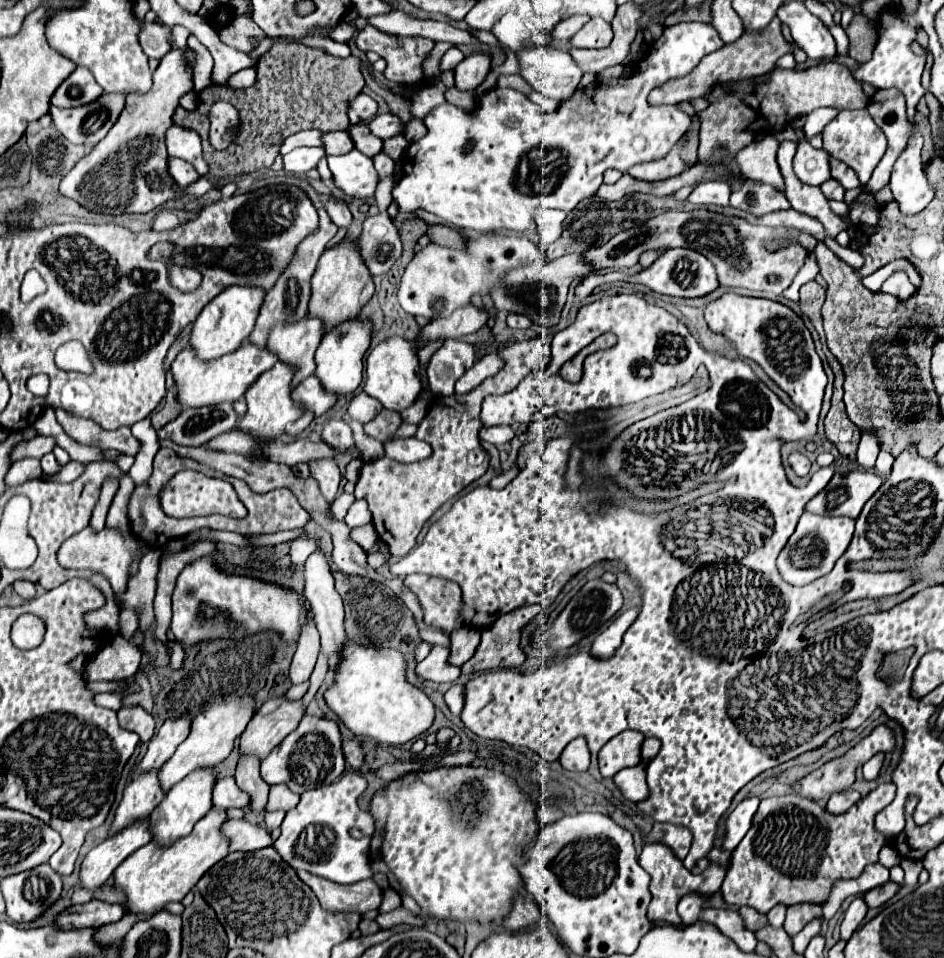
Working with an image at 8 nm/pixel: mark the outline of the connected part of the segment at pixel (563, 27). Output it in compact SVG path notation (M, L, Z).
M574 15L574 17L558 23L556 29L554 29L554 33L552 33L552 37L556 41L570 41L572 35L576 31L580 31L580 27L584 27L584 23L588 23L588 19L590 19L588 15Z

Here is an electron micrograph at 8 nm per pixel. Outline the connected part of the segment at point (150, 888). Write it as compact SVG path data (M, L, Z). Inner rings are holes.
M212 807L192 829L190 835L180 839L180 843L172 843L172 847L156 847L156 843L148 843L134 851L114 873L114 885L124 889L128 899L126 907L130 913L150 913L162 911L162 907L170 901L182 901L192 887L200 881L200 877L216 865L220 859L228 855L228 837L220 831L226 821L226 813L218 807Z

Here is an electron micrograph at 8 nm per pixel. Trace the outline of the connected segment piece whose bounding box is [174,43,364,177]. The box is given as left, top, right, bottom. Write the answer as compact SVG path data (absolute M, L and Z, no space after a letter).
M274 43L270 51L266 51L256 63L256 85L250 89L230 89L230 103L238 107L242 125L240 133L228 149L216 151L208 143L210 123L202 109L186 113L182 107L178 107L174 113L174 123L188 127L200 135L204 159L210 165L212 177L236 177L242 173L252 173L270 167L278 155L280 143L292 133L304 129L346 131L346 107L364 87L360 67L362 63L356 57L338 59L322 49L314 49L302 43Z

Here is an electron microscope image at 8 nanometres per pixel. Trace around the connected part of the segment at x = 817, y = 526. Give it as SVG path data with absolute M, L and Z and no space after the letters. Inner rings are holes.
M804 511L796 531L778 555L778 571L792 585L806 585L832 571L834 563L844 555L854 535L854 521L848 517L822 517Z

